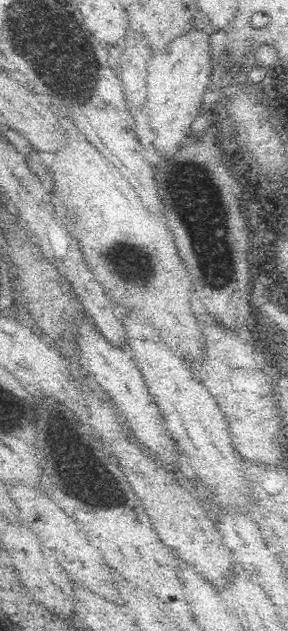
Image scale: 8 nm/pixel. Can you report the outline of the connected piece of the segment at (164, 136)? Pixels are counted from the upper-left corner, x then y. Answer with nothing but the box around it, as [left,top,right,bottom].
[146,28,212,156]

